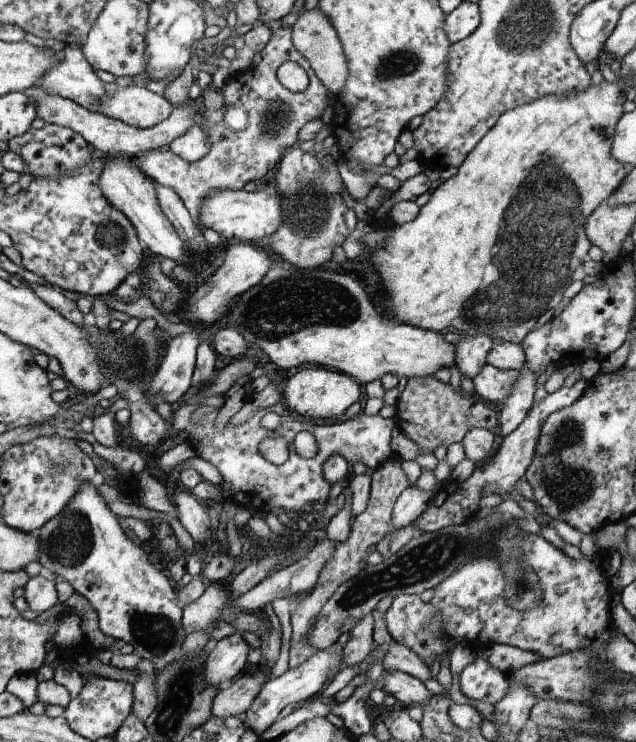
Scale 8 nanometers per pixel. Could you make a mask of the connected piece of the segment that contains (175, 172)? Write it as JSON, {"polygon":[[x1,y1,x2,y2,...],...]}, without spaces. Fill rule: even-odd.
{"polygon":[[282,18,274,19,273,21,267,22,267,24,272,31,272,36,270,42,267,42,266,46,261,50,260,62,258,62,255,67,251,65,244,71,234,73,229,77,228,84,225,84,221,88,222,93,232,92,232,94,240,96,240,94,238,94,240,90,236,88,236,84,238,84,238,82,250,82,250,94,248,94,248,98,244,98,244,94,242,94,242,98,240,98,240,100,242,100,242,108,248,108,248,121,250,121,250,126,242,128,242,130,236,130,230,127,221,117,225,114,226,103,224,103,220,109,202,108,200,113,211,120,209,123,209,120,205,120,199,126,208,133,211,145,209,151,200,158,199,161,188,162,171,150,160,149,152,149,151,151,141,153,133,158,133,161,140,167,140,170,148,176,148,178,153,179,156,184,175,189,179,198,183,200,183,203,189,210,194,222,199,226,201,233,204,227,199,224,199,210,203,198,205,200,205,196,208,193,213,193,214,191,222,189,240,190,243,189,244,185,248,184,248,182,264,178,264,176,270,172,270,169,278,166,279,160,290,148,298,145,299,130,308,121,320,119,324,109,333,102,328,96,326,86,324,86,324,83,316,76,316,73,312,70,306,57,296,50,292,38,292,26,284,24],[286,61,296,61,308,73,309,83,306,90,294,92,288,90,288,88,282,86,282,84,278,82,276,71,278,67]]}

